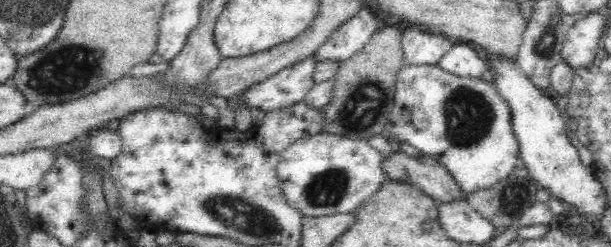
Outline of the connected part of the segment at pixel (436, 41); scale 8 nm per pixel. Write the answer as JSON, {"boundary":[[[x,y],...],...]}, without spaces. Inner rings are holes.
{"boundary":[[[404,27],[401,49],[405,65],[437,65],[454,43],[442,34],[430,34],[416,27]]]}

